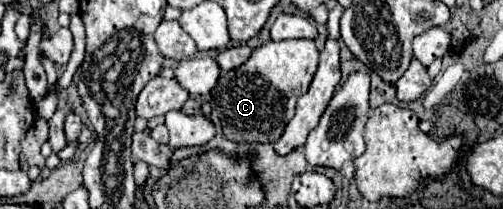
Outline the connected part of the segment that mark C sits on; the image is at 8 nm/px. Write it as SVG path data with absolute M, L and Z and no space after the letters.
M287 39L287 41L269 41L265 45L259 45L253 49L251 57L237 69L227 71L219 77L215 89L211 91L209 101L209 115L207 119L223 131L223 135L229 141L235 143L275 143L283 131L285 125L295 115L295 103L299 95L305 95L309 89L309 83L317 71L319 51L311 39Z

